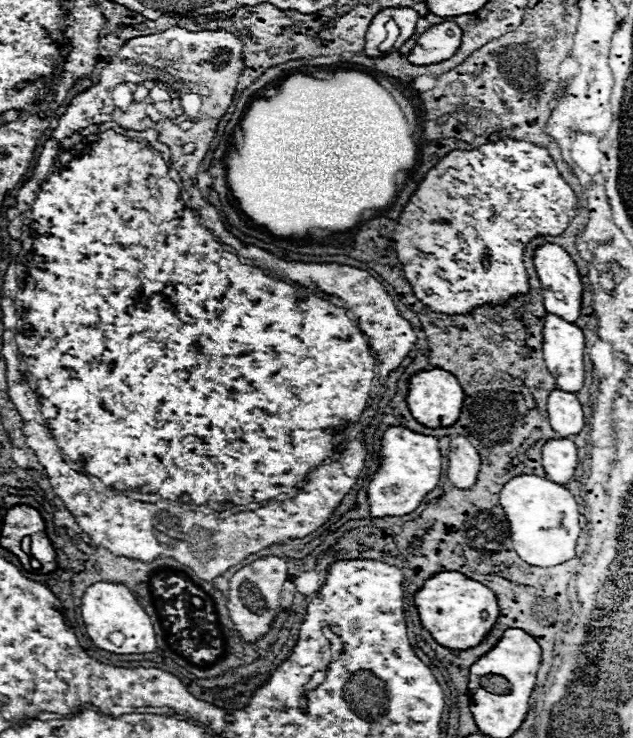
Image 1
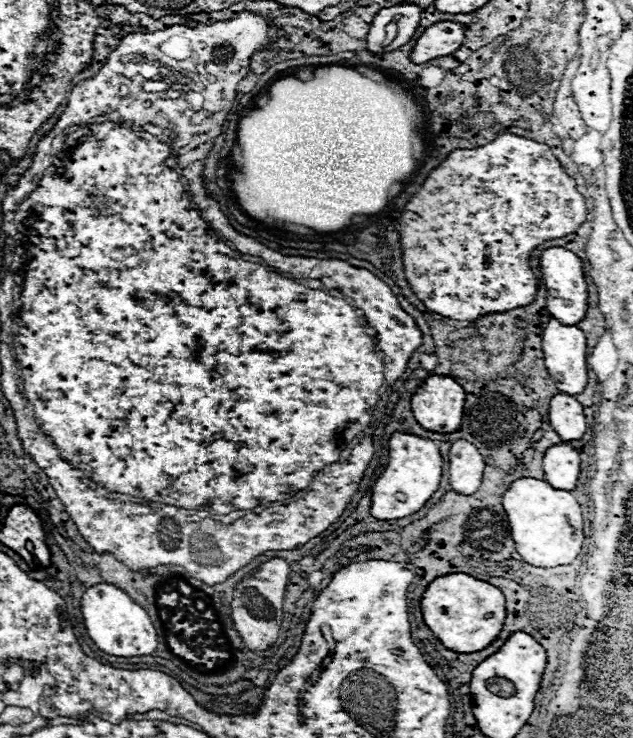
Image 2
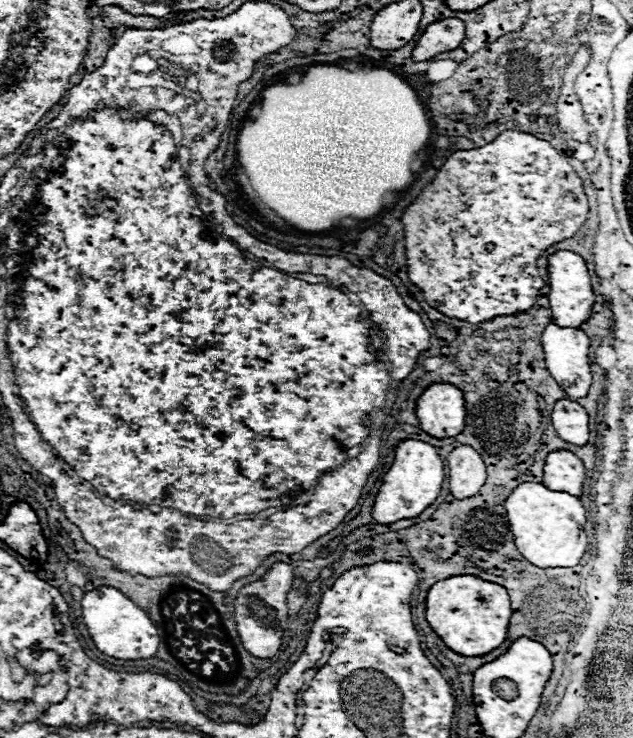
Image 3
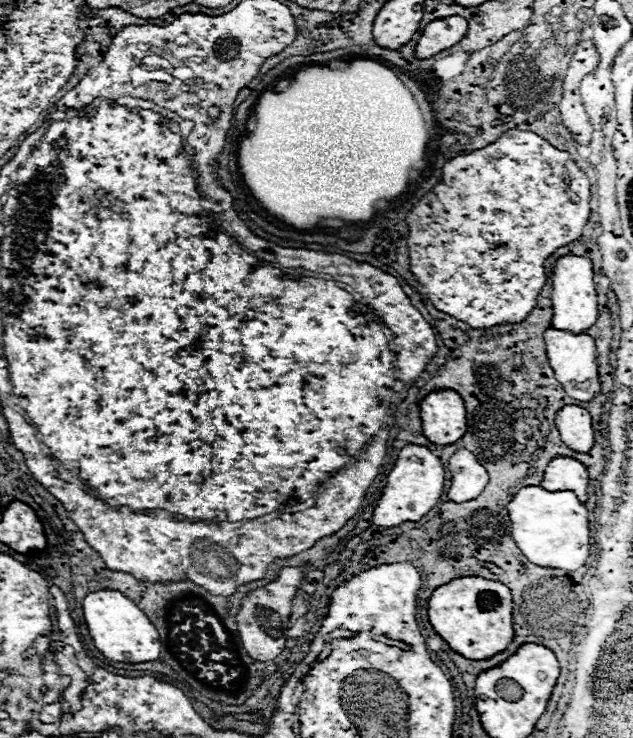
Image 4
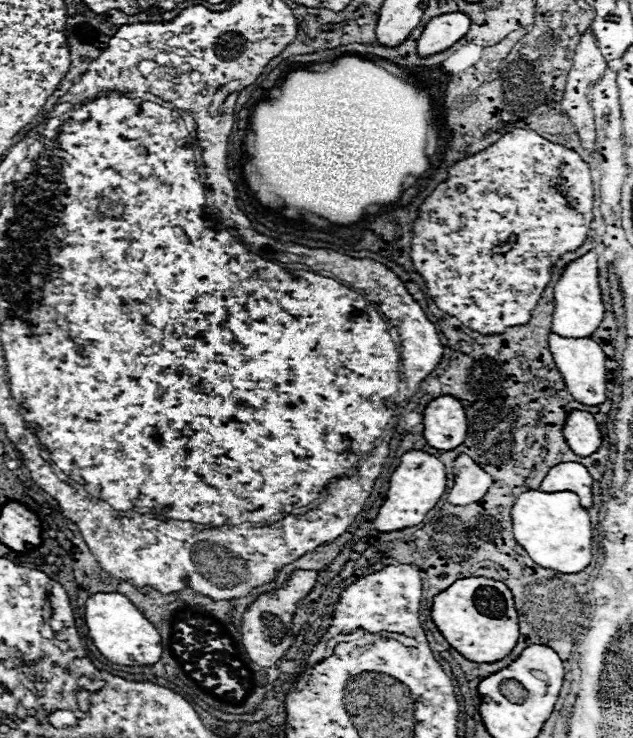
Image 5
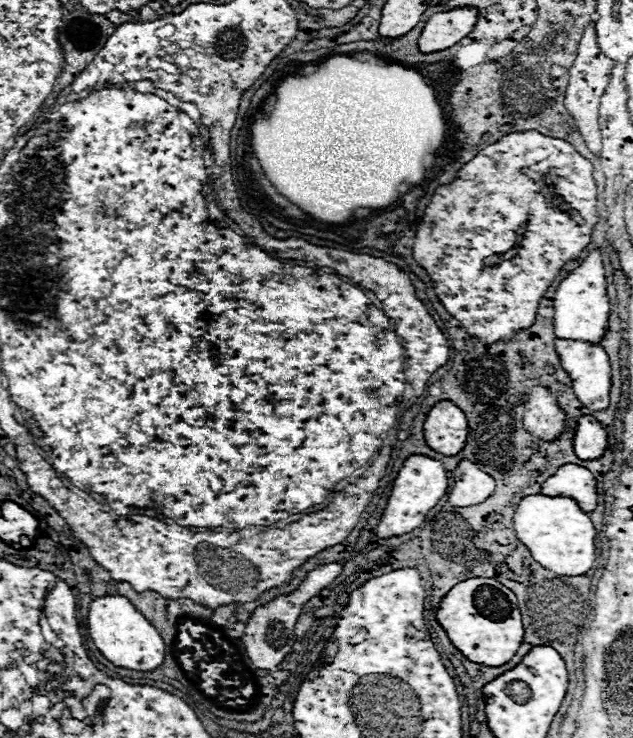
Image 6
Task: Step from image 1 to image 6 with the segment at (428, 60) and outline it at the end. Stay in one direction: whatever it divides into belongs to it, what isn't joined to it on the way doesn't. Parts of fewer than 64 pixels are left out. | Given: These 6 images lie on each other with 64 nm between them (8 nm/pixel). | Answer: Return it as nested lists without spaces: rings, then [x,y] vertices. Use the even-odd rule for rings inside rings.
[[[454,8],[448,12],[434,14],[424,26],[424,32],[418,40],[420,52],[428,54],[454,46],[472,32],[476,16],[478,12],[474,8]]]

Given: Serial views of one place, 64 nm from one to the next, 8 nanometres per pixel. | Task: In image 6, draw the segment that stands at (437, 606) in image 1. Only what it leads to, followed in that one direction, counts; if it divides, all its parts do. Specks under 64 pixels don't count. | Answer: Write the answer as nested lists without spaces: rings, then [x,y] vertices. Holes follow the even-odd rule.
[[[468,578],[452,586],[452,590],[440,600],[436,620],[448,634],[450,642],[468,660],[484,666],[506,664],[524,638],[516,594],[492,578]]]

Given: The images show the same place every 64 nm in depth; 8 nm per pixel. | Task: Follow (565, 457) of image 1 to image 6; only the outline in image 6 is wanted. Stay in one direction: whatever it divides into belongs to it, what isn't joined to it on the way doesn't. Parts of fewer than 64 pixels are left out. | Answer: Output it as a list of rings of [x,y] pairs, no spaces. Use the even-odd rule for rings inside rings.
[[[564,464],[542,484],[542,494],[548,496],[570,496],[580,502],[580,508],[584,512],[592,512],[598,502],[596,494],[596,480],[590,470],[576,466],[576,464]]]

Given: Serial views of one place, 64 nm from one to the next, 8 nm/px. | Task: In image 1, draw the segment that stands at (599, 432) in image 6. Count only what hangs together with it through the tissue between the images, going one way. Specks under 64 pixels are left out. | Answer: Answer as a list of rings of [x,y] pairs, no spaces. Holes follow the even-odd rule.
[[[560,388],[552,390],[548,396],[548,418],[560,436],[578,434],[584,428],[582,404],[578,402],[576,394],[564,392]]]

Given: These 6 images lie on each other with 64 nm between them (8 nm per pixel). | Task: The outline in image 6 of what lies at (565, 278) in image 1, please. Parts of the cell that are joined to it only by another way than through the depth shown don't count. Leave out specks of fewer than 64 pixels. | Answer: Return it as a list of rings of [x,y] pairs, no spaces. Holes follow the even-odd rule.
[[[592,250],[578,268],[574,268],[556,288],[554,298],[554,334],[564,340],[600,342],[608,328],[610,302],[606,296],[606,278],[600,250]]]

